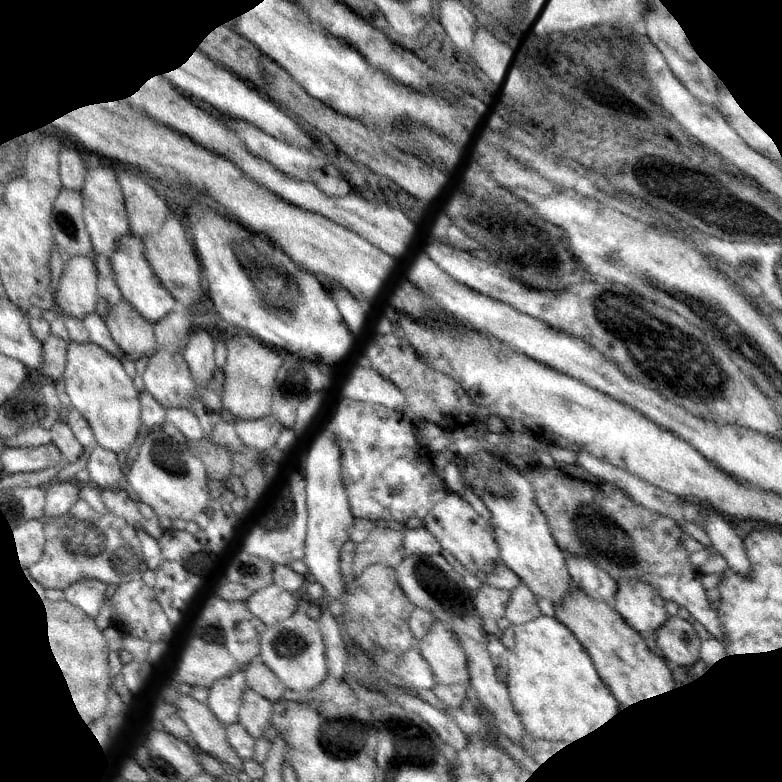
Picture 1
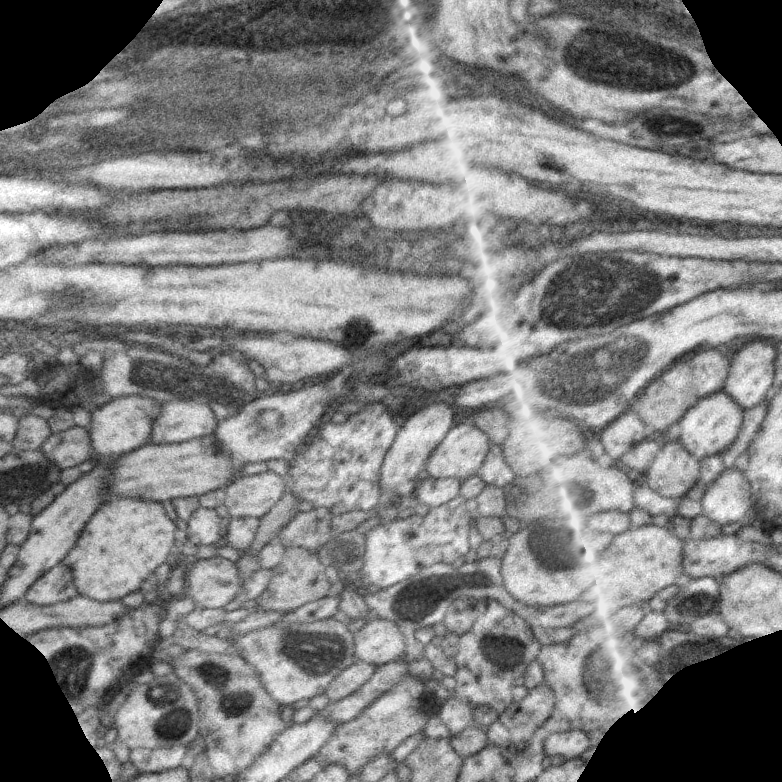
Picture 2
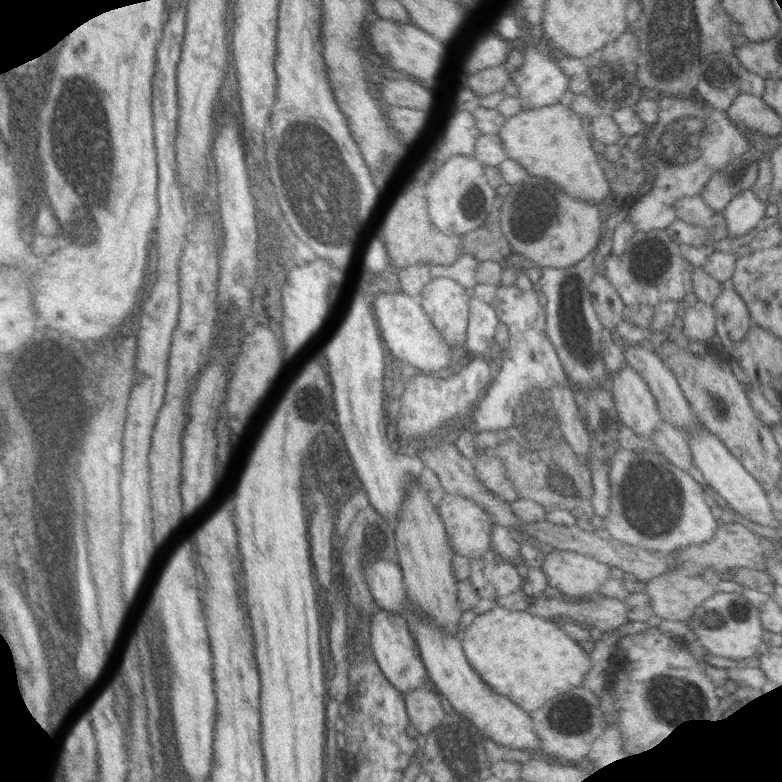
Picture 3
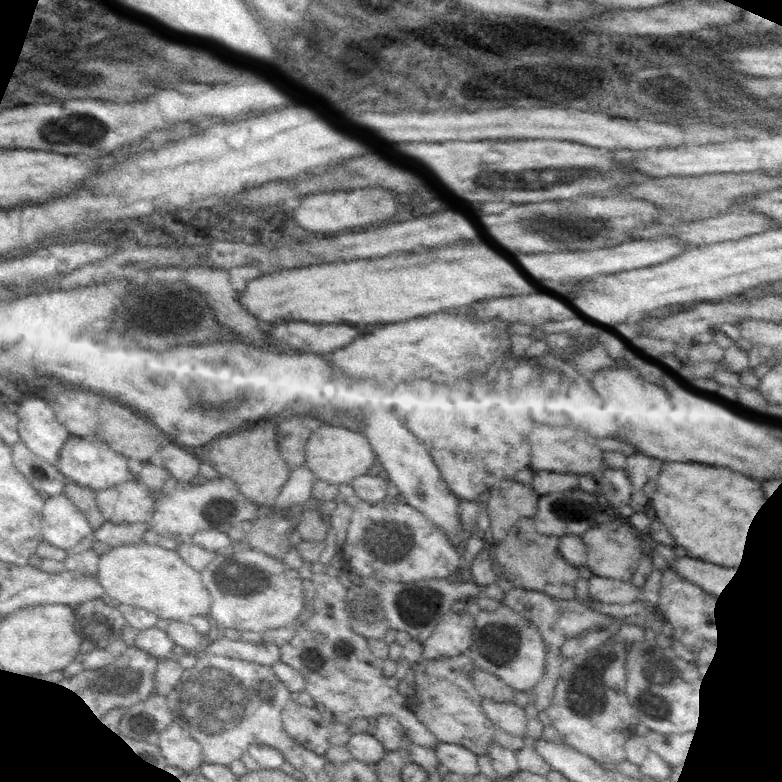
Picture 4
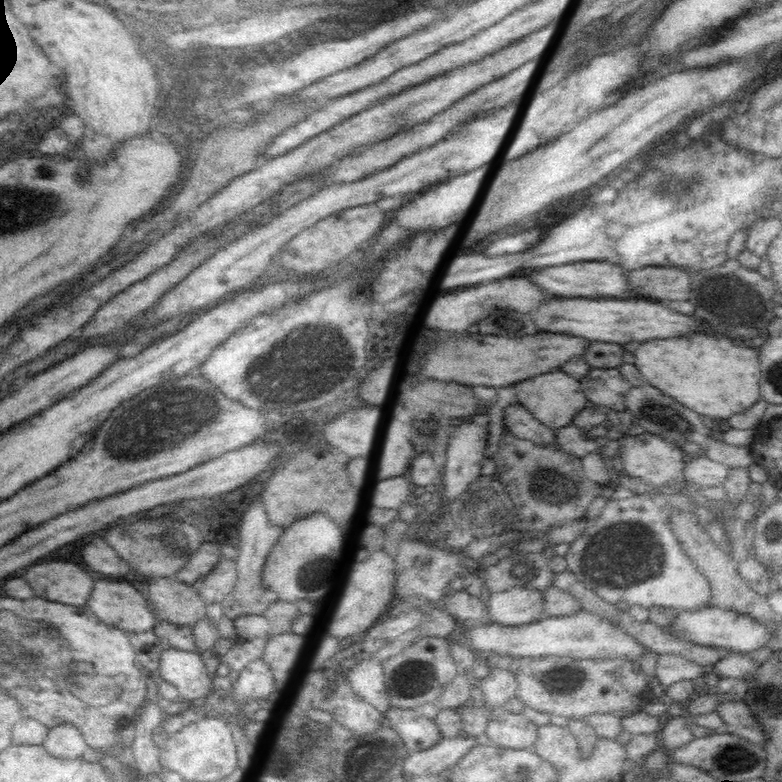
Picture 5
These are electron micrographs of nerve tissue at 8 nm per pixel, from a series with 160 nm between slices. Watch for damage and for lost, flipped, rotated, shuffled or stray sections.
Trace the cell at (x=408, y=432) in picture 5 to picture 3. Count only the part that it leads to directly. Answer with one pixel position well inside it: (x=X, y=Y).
(x=446, y=300)

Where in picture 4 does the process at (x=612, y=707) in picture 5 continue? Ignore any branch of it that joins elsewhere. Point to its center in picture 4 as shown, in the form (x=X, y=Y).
(x=446, y=701)

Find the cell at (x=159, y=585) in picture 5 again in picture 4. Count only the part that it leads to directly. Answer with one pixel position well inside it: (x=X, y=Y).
(x=128, y=504)

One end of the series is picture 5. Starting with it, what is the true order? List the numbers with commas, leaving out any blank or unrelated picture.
5, 3, 2, 4, 1

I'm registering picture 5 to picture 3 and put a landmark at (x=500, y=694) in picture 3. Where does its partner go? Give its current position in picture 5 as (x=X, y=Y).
(x=728, y=349)

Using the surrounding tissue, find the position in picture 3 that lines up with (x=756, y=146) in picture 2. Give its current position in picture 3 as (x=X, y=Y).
(x=159, y=11)

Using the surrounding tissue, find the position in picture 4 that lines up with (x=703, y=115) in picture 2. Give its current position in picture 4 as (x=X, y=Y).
(x=34, y=122)

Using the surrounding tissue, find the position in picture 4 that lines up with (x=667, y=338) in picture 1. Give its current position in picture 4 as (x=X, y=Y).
(x=581, y=212)

